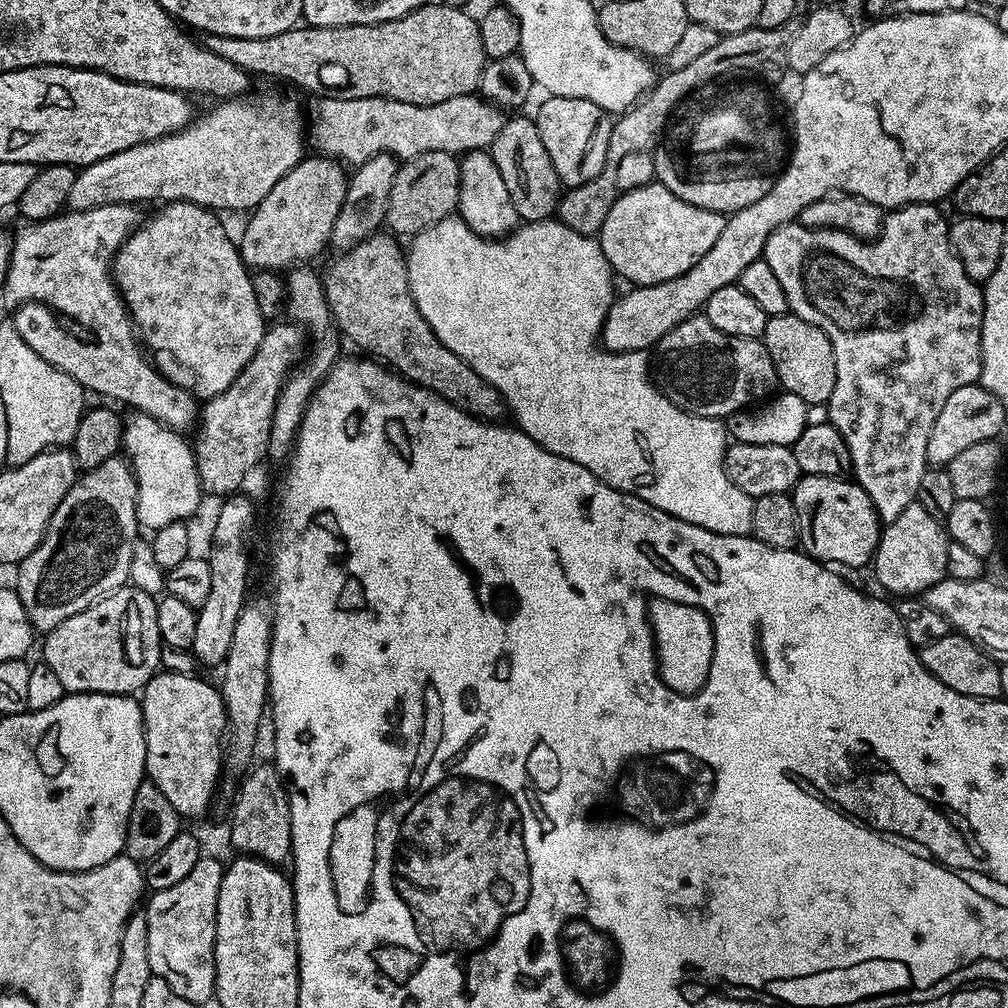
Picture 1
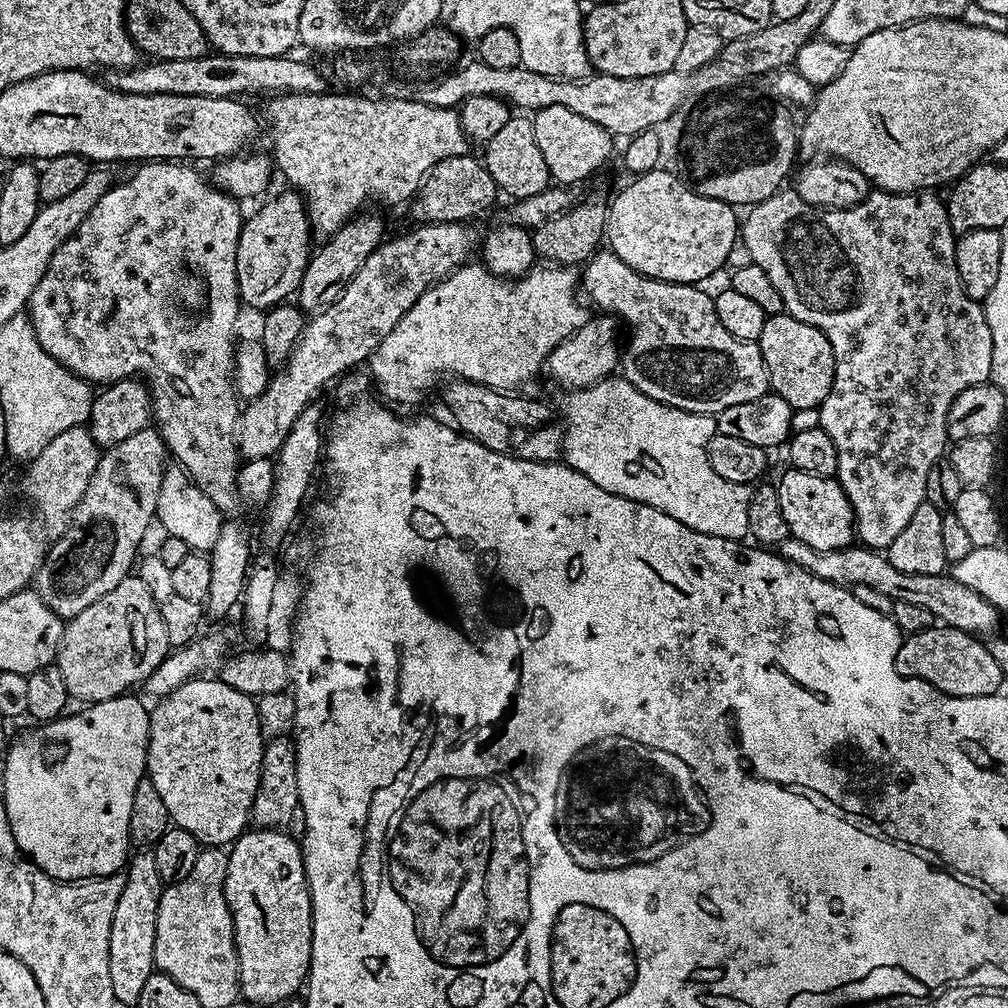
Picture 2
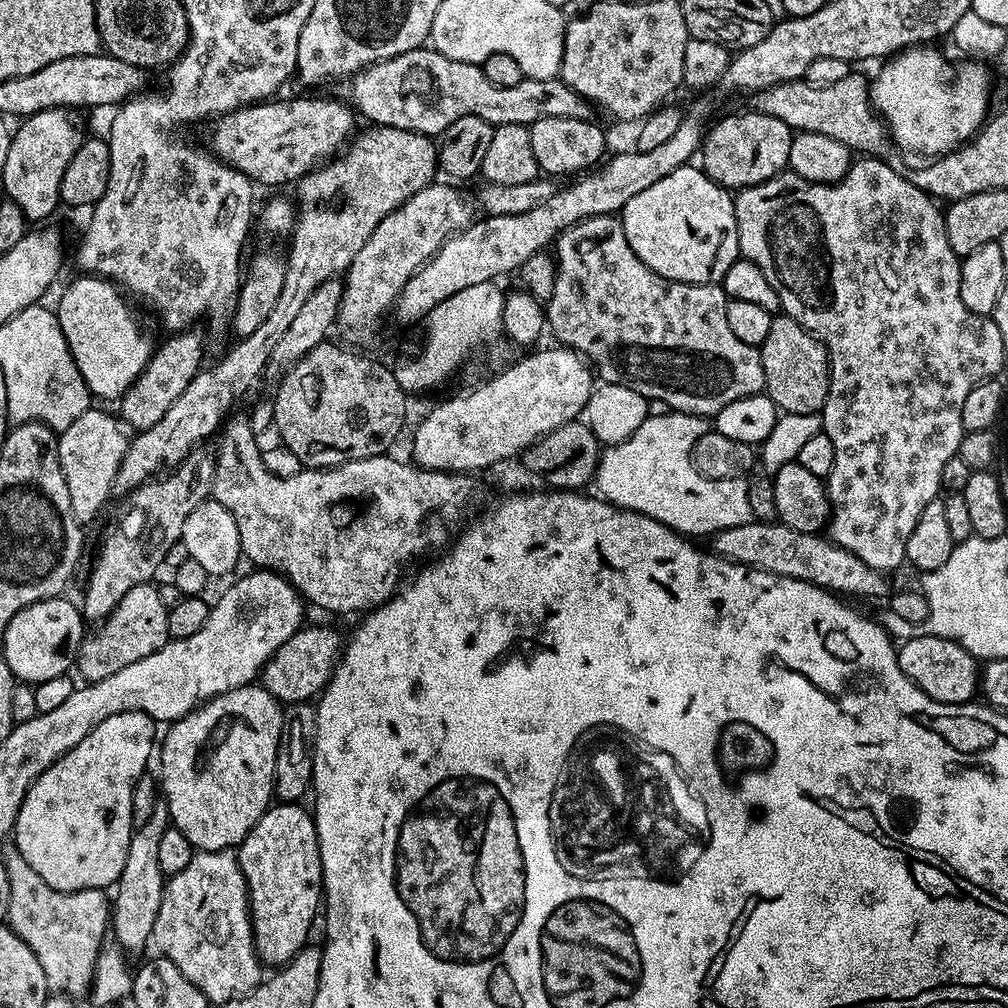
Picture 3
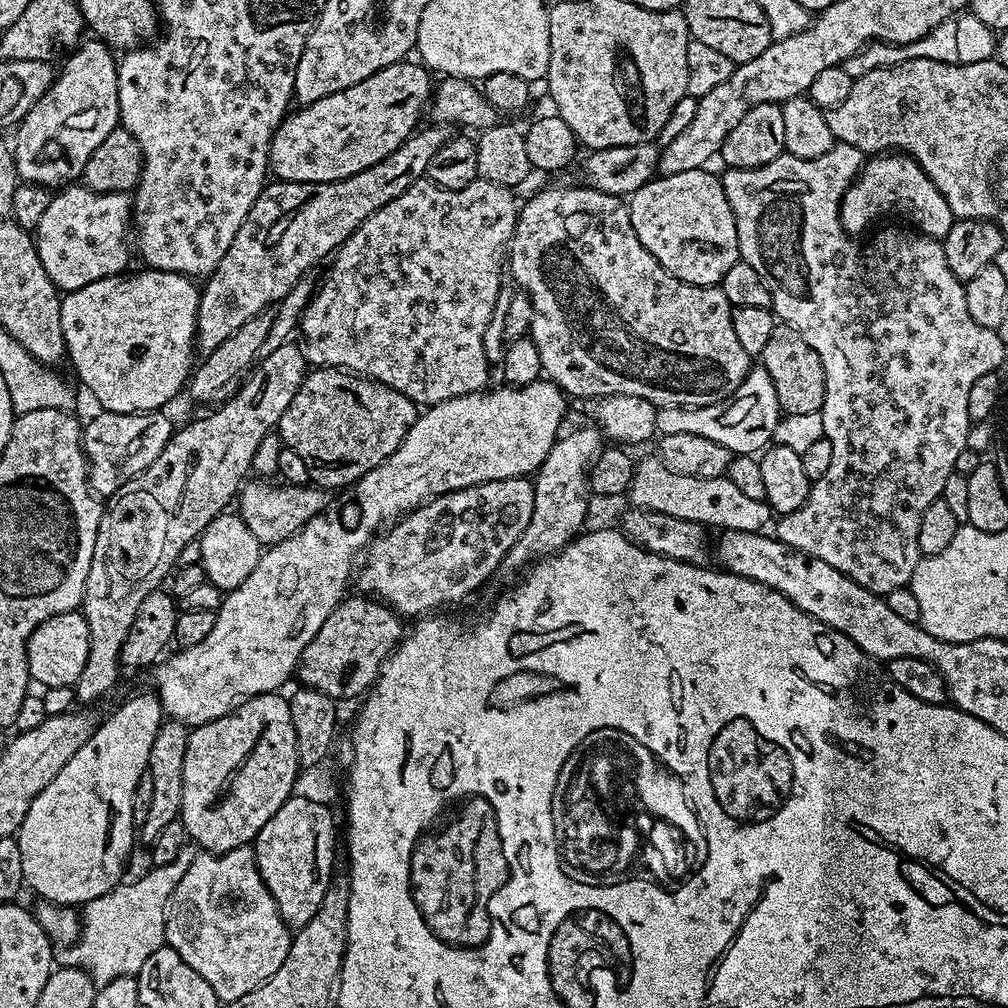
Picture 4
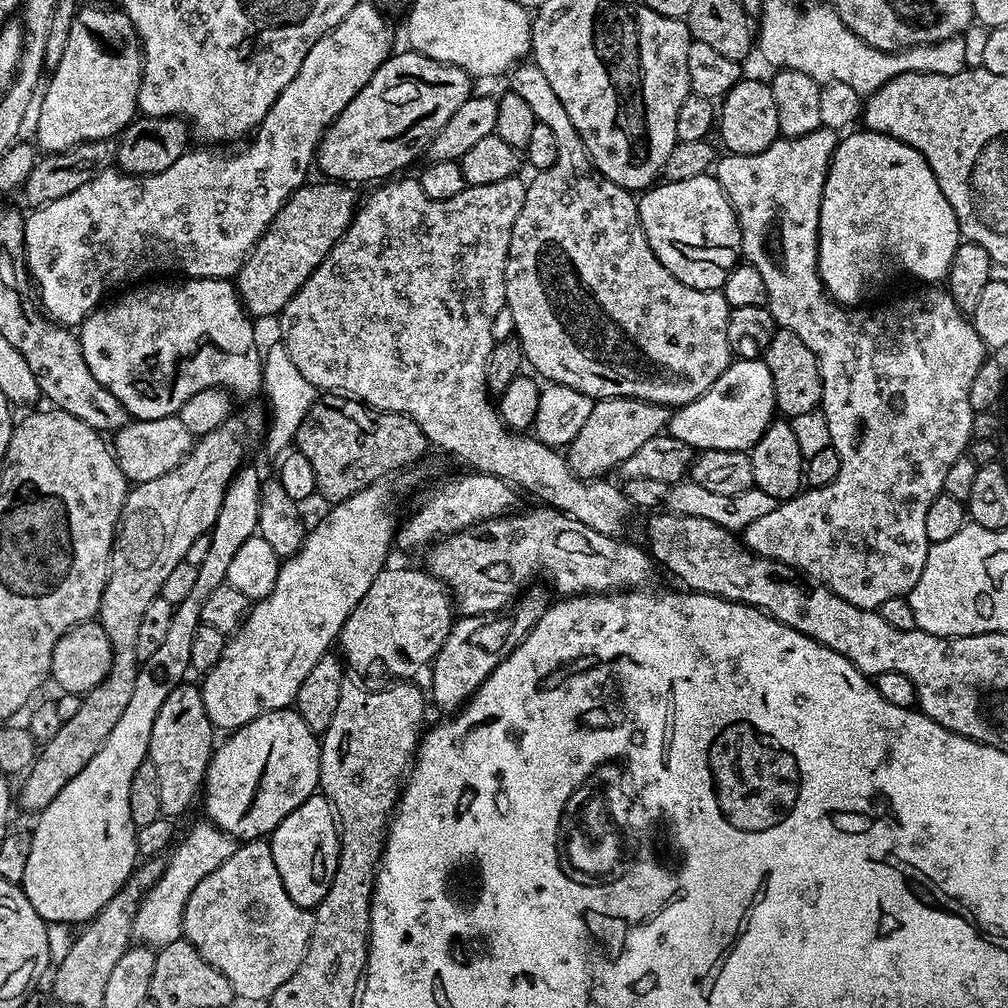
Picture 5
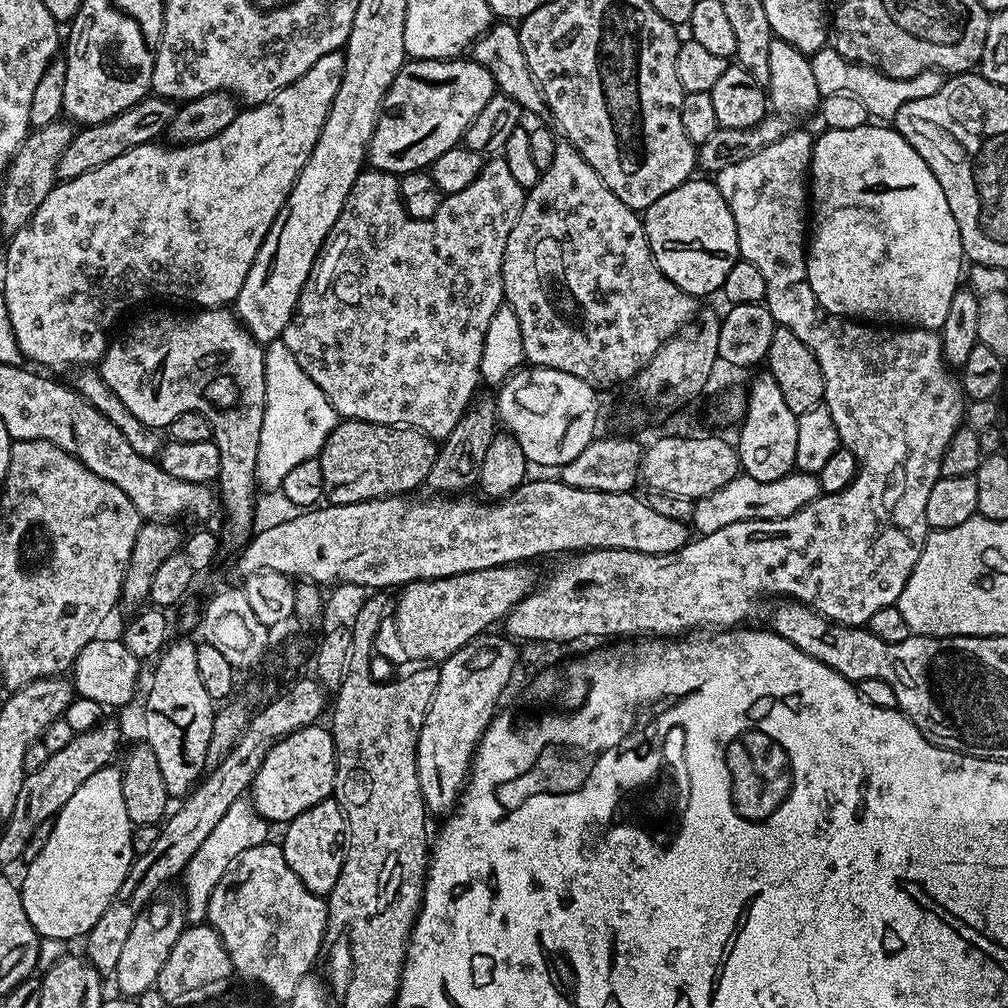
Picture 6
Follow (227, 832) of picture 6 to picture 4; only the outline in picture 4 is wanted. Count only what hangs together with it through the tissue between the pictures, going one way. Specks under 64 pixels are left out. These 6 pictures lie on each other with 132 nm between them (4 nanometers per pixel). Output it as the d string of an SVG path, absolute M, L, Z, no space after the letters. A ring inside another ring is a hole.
M186 846L178 858L174 858L174 862L149 867L149 872L141 880L116 884L106 894L83 905L80 934L75 940L55 949L55 967L80 968L90 974L97 986L114 982L116 978L135 976L154 950L165 947L164 927L168 904L178 882L182 882L182 874L190 870L190 862L194 862L197 855L195 847Z

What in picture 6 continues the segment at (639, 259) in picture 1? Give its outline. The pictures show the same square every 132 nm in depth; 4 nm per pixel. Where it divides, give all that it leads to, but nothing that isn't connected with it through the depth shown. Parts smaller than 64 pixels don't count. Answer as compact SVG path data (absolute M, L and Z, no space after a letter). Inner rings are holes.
M693 178L670 190L670 194L662 194L662 198L658 198L658 202L654 202L654 206L646 209L642 216L652 257L656 259L662 274L666 274L674 286L697 298L708 296L711 292L719 293L726 282L726 274L730 274L730 266L741 259L738 230L734 226L734 214L730 214L726 198L722 198L711 179L700 179L704 180Z

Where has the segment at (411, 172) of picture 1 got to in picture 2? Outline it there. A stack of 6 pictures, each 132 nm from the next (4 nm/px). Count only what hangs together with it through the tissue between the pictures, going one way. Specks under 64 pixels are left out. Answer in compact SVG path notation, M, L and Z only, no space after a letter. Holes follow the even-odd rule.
M451 156L429 170L414 197L421 221L433 224L449 224L455 220L472 222L475 216L482 215L495 202L498 189L494 178L490 178L490 170L477 157L475 160L474 156Z

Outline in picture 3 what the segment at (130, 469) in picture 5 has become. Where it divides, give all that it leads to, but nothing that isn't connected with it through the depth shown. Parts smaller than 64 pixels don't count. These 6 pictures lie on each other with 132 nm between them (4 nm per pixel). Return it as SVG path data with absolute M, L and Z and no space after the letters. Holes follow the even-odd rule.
M89 406L82 418L70 422L70 426L59 433L56 442L62 478L66 480L66 487L70 490L70 510L74 510L74 518L78 518L81 526L88 526L99 514L108 496L113 495L112 483L128 449L129 433L113 413L112 416L96 406Z

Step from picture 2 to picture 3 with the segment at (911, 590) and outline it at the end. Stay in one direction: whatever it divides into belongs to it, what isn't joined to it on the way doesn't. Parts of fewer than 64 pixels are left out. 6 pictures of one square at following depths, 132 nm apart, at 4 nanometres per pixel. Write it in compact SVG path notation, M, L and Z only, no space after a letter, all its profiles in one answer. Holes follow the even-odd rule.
M753 519L742 526L730 526L730 530L713 532L710 543L711 551L724 560L745 564L747 568L761 568L786 578L798 578L844 598L880 596L884 592L885 573L874 570L874 566L866 566L862 558L850 554L824 534L799 532L779 522Z

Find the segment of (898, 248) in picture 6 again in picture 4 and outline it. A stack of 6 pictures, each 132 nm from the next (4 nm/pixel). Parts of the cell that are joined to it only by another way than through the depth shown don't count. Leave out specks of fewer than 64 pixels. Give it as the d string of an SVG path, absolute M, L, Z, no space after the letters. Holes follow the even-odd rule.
M880 154L865 163L864 167L860 169L860 175L857 176L856 181L846 190L840 203L840 221L845 232L857 234L856 232L866 231L879 216L888 216L891 212L896 216L905 216L906 219L913 220L913 222L908 222L918 226L919 231L923 232L925 236L937 238L943 238L948 233L954 219L950 206L946 206L946 198L942 198L942 194L938 194L938 186L934 186L934 182L930 182L930 178L916 165L916 161L911 156Z

